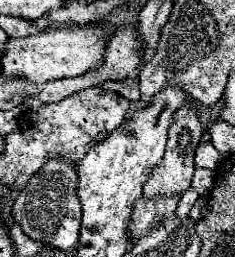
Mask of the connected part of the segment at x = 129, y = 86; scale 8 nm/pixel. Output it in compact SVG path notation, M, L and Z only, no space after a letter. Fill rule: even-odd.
M134 79L133 81L126 80L126 83L125 81L107 81L102 87L105 90L119 93L119 95L130 101L139 101L141 99L139 84Z

